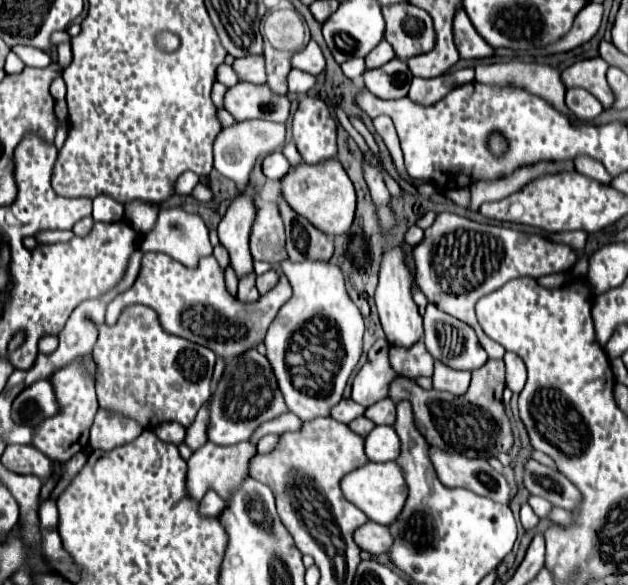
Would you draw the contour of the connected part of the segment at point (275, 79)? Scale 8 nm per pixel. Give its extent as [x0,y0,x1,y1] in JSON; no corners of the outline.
[264,41,292,93]

